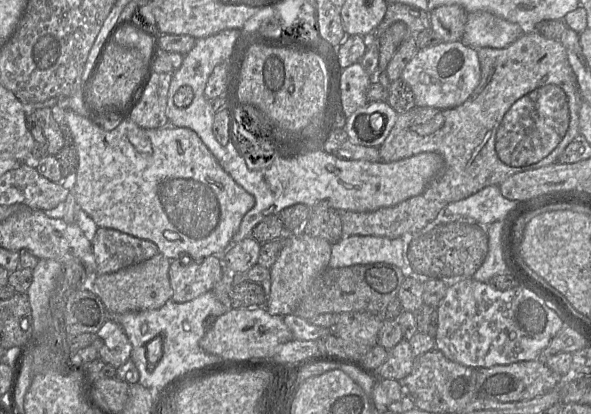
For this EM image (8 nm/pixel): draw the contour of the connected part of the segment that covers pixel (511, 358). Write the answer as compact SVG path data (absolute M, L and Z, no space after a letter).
M473 278L450 283L437 307L436 349L471 368L536 360L563 328L561 317L531 290L518 286L500 291Z

